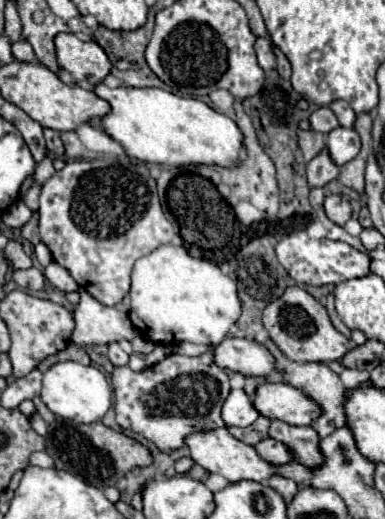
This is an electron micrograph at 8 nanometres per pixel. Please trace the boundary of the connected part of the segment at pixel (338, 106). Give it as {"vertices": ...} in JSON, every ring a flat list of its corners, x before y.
{"vertices":[[334,100,328,108,336,114,340,126,344,126,344,128,352,128,352,126,354,126,356,114,354,114,354,110,346,104,346,100]]}

